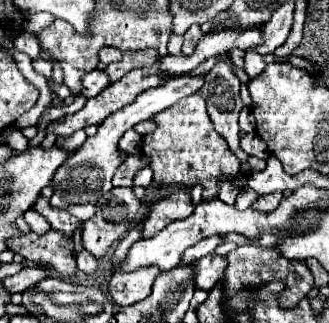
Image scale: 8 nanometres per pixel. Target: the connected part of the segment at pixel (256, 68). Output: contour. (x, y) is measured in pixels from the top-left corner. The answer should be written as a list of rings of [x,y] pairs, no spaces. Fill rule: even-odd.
[[[245,51],[245,65],[243,65],[243,69],[245,69],[245,73],[253,79],[253,77],[257,77],[257,75],[263,73],[265,61],[263,61],[263,57],[261,57],[259,53],[255,53],[255,51]]]

